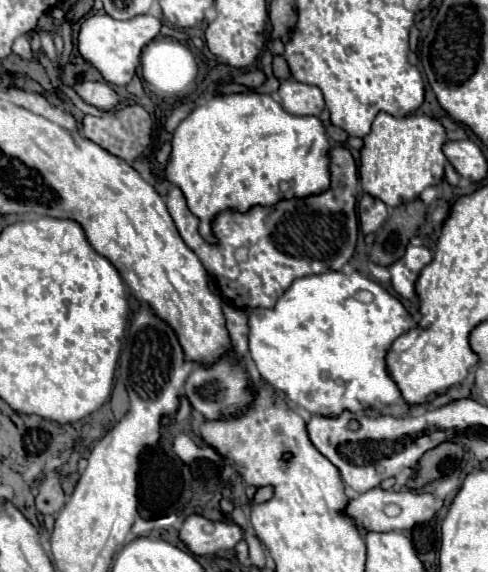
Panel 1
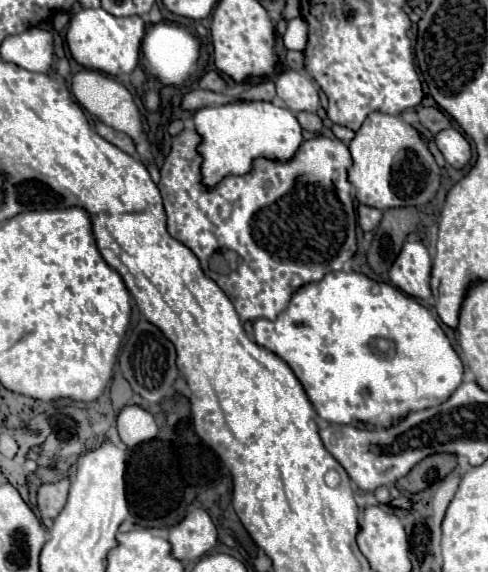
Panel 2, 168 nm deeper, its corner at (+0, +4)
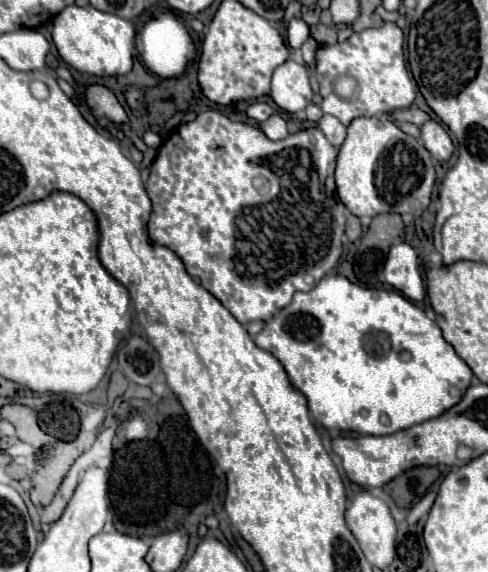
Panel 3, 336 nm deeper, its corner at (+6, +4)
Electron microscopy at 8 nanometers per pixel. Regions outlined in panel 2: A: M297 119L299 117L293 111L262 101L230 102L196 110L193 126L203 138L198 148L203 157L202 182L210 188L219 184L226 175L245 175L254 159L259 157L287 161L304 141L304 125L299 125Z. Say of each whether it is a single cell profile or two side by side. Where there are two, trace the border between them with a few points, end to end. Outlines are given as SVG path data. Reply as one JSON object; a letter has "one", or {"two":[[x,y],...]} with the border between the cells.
{"A":"one"}

